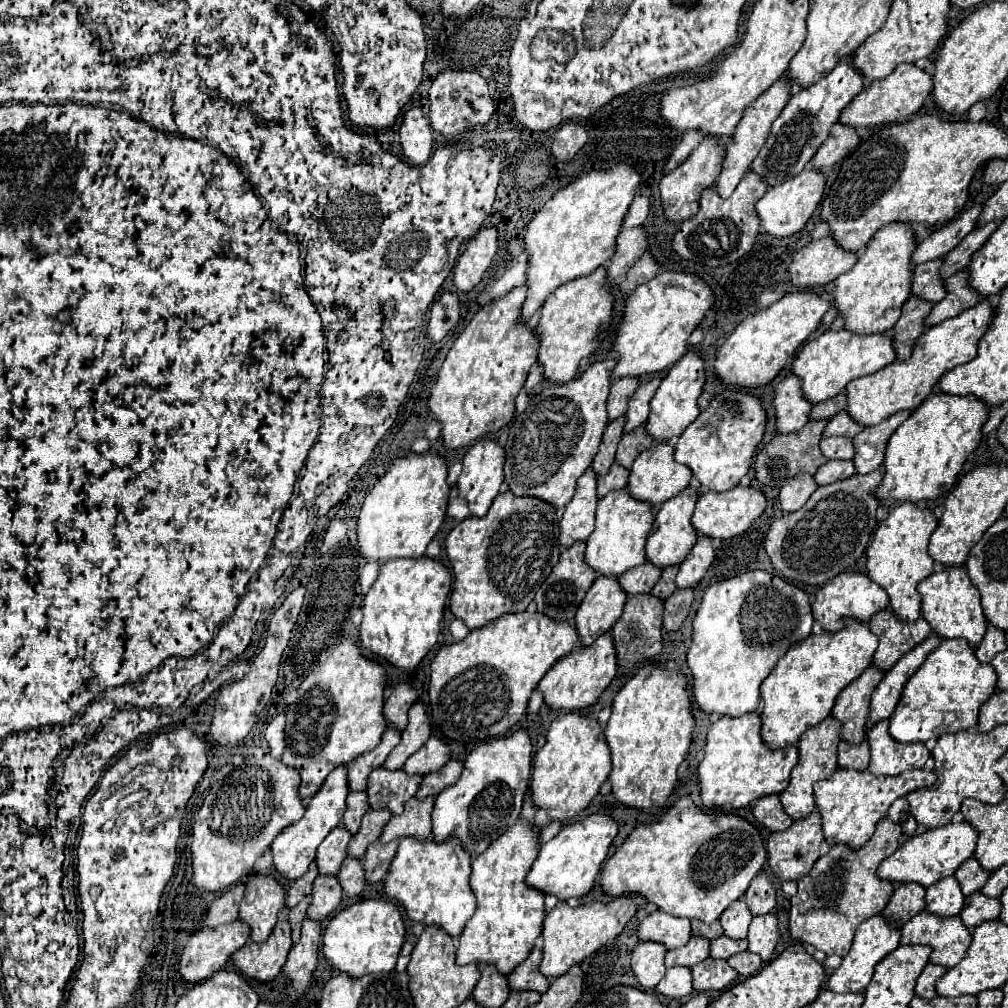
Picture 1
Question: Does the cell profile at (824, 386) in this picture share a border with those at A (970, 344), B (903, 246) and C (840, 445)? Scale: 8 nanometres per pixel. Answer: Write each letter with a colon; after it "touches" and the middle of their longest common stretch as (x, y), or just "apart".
A: touches (868, 374)
B: touches (863, 335)
C: apart

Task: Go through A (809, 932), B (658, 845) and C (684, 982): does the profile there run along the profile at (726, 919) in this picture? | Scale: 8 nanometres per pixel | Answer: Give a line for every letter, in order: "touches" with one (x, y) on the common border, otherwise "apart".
A: apart
B: touches (728, 906)
C: apart

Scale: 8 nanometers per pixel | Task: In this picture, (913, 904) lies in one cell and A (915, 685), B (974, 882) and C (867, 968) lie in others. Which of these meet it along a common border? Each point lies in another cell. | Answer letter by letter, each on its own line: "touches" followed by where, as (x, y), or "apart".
A: apart
B: apart
C: touches (889, 921)

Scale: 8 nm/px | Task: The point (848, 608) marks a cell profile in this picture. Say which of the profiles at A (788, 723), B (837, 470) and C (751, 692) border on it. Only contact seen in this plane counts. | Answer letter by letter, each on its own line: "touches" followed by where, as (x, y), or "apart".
A: touches (845, 624)
B: apart
C: touches (812, 613)

